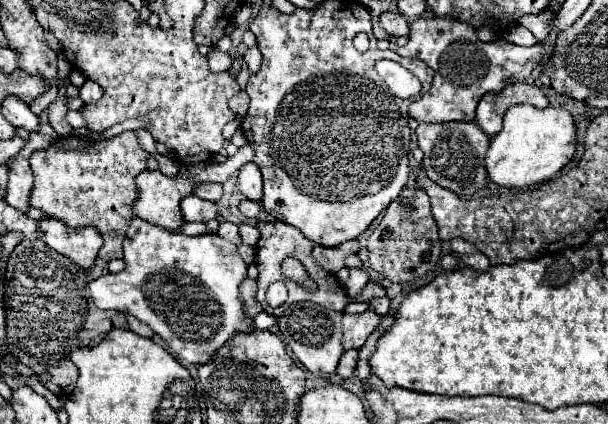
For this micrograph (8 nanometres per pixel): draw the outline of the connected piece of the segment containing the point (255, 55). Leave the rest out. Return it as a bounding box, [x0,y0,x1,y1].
[243,47,261,73]

